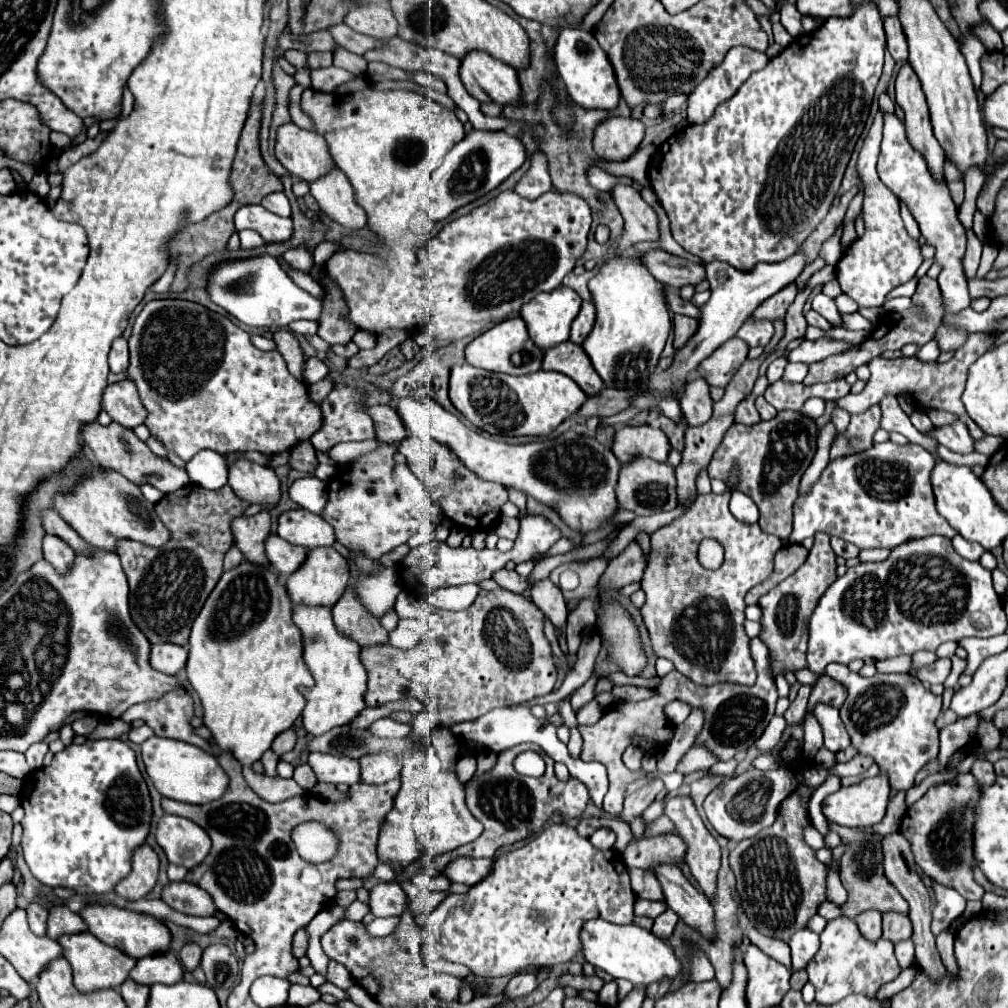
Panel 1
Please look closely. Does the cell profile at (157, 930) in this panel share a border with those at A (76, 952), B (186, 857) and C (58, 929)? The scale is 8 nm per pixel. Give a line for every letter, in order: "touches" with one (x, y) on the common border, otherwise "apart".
A: touches (110, 945)
B: apart
C: touches (83, 920)

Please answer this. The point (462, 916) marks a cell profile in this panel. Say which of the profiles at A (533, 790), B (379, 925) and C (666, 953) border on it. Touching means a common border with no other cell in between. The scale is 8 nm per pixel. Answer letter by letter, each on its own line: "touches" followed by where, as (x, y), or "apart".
A: touches (539, 832)
B: apart
C: touches (600, 918)

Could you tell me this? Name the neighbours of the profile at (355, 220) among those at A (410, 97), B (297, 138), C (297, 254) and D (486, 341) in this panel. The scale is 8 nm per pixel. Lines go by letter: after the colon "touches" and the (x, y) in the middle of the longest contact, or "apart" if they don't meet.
A: touches (353, 191)
B: touches (322, 175)
C: apart
D: apart

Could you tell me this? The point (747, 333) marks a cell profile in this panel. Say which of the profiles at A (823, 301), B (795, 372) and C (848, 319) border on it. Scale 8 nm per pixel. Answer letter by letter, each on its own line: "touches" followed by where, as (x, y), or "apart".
A: apart
B: apart
C: apart

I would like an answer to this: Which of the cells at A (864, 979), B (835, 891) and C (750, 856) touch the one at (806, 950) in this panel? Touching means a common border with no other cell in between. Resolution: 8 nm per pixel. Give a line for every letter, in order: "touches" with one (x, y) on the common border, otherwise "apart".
A: touches (815, 952)
B: apart
C: touches (794, 933)

